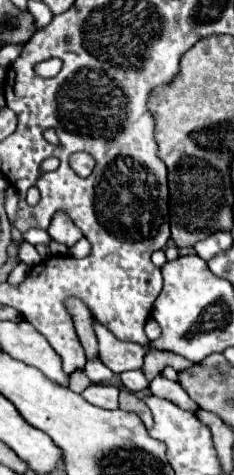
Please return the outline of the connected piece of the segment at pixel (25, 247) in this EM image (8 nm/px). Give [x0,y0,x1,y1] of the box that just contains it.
[16,240,39,267]

